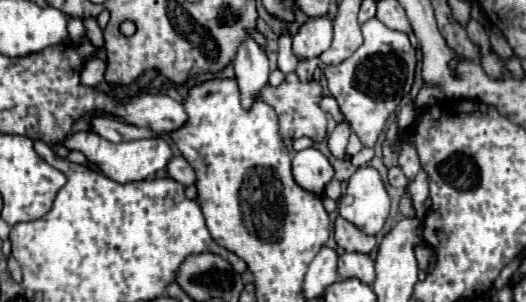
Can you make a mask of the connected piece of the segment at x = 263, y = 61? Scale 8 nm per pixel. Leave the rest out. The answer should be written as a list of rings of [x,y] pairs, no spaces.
[[[248,38],[238,48],[234,70],[238,88],[242,92],[242,106],[250,110],[254,100],[260,96],[260,90],[268,84],[268,56],[252,38]]]

